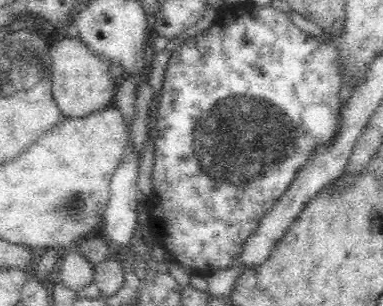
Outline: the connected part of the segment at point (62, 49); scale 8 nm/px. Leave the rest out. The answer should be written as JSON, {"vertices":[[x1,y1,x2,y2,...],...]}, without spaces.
{"vertices":[[65,36,57,40,51,48,51,82,53,82,53,98,57,108,61,110,63,118,85,118,93,112,107,108,117,92,115,78,111,76,109,60,95,56,95,52,79,38,79,36]]}

